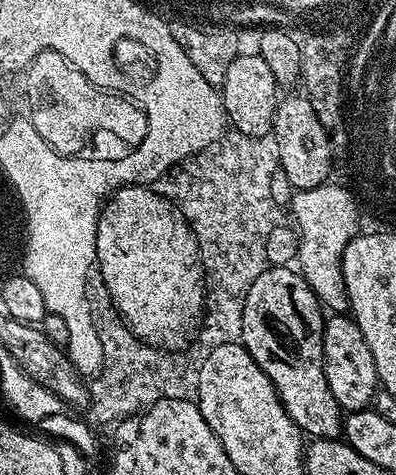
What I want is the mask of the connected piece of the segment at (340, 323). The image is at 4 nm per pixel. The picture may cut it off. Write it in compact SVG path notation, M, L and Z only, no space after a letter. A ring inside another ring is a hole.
M337 312L325 318L323 364L327 388L331 388L331 396L335 396L342 411L363 410L372 403L373 395L379 389L375 360L371 360L371 348L367 348L367 340L363 340L363 332L359 332L357 323L352 317Z

